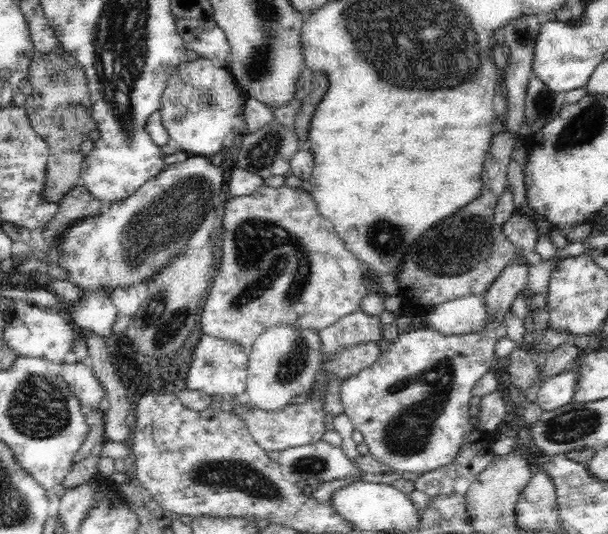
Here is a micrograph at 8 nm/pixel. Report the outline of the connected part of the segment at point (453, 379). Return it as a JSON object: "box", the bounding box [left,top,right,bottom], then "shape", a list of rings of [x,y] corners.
{"box":[339,247,530,474],"shape":[[[516,247],[514,252],[518,257],[514,257],[514,261],[508,261],[508,265],[492,281],[485,293],[486,310],[492,315],[485,331],[457,337],[455,334],[438,333],[431,327],[414,328],[393,340],[389,349],[383,351],[369,368],[342,381],[339,388],[343,413],[350,418],[354,429],[358,429],[364,436],[362,450],[374,457],[378,463],[391,467],[394,472],[423,474],[452,463],[456,457],[460,443],[464,441],[462,435],[472,429],[468,421],[470,389],[490,369],[495,358],[495,343],[503,335],[499,319],[511,309],[513,301],[527,282],[530,264],[521,254],[524,251]]]}

